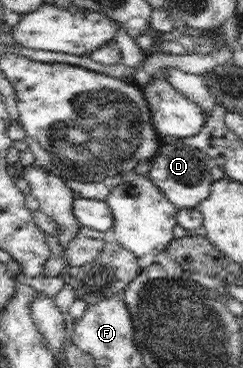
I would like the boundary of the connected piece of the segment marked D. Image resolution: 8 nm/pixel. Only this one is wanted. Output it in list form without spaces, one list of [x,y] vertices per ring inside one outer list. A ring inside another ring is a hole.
[[[164,139],[163,147],[153,161],[149,173],[151,179],[154,179],[180,210],[199,207],[200,202],[204,202],[211,195],[212,175],[210,169],[206,169],[208,157],[200,148],[187,142],[173,145],[171,141]]]

